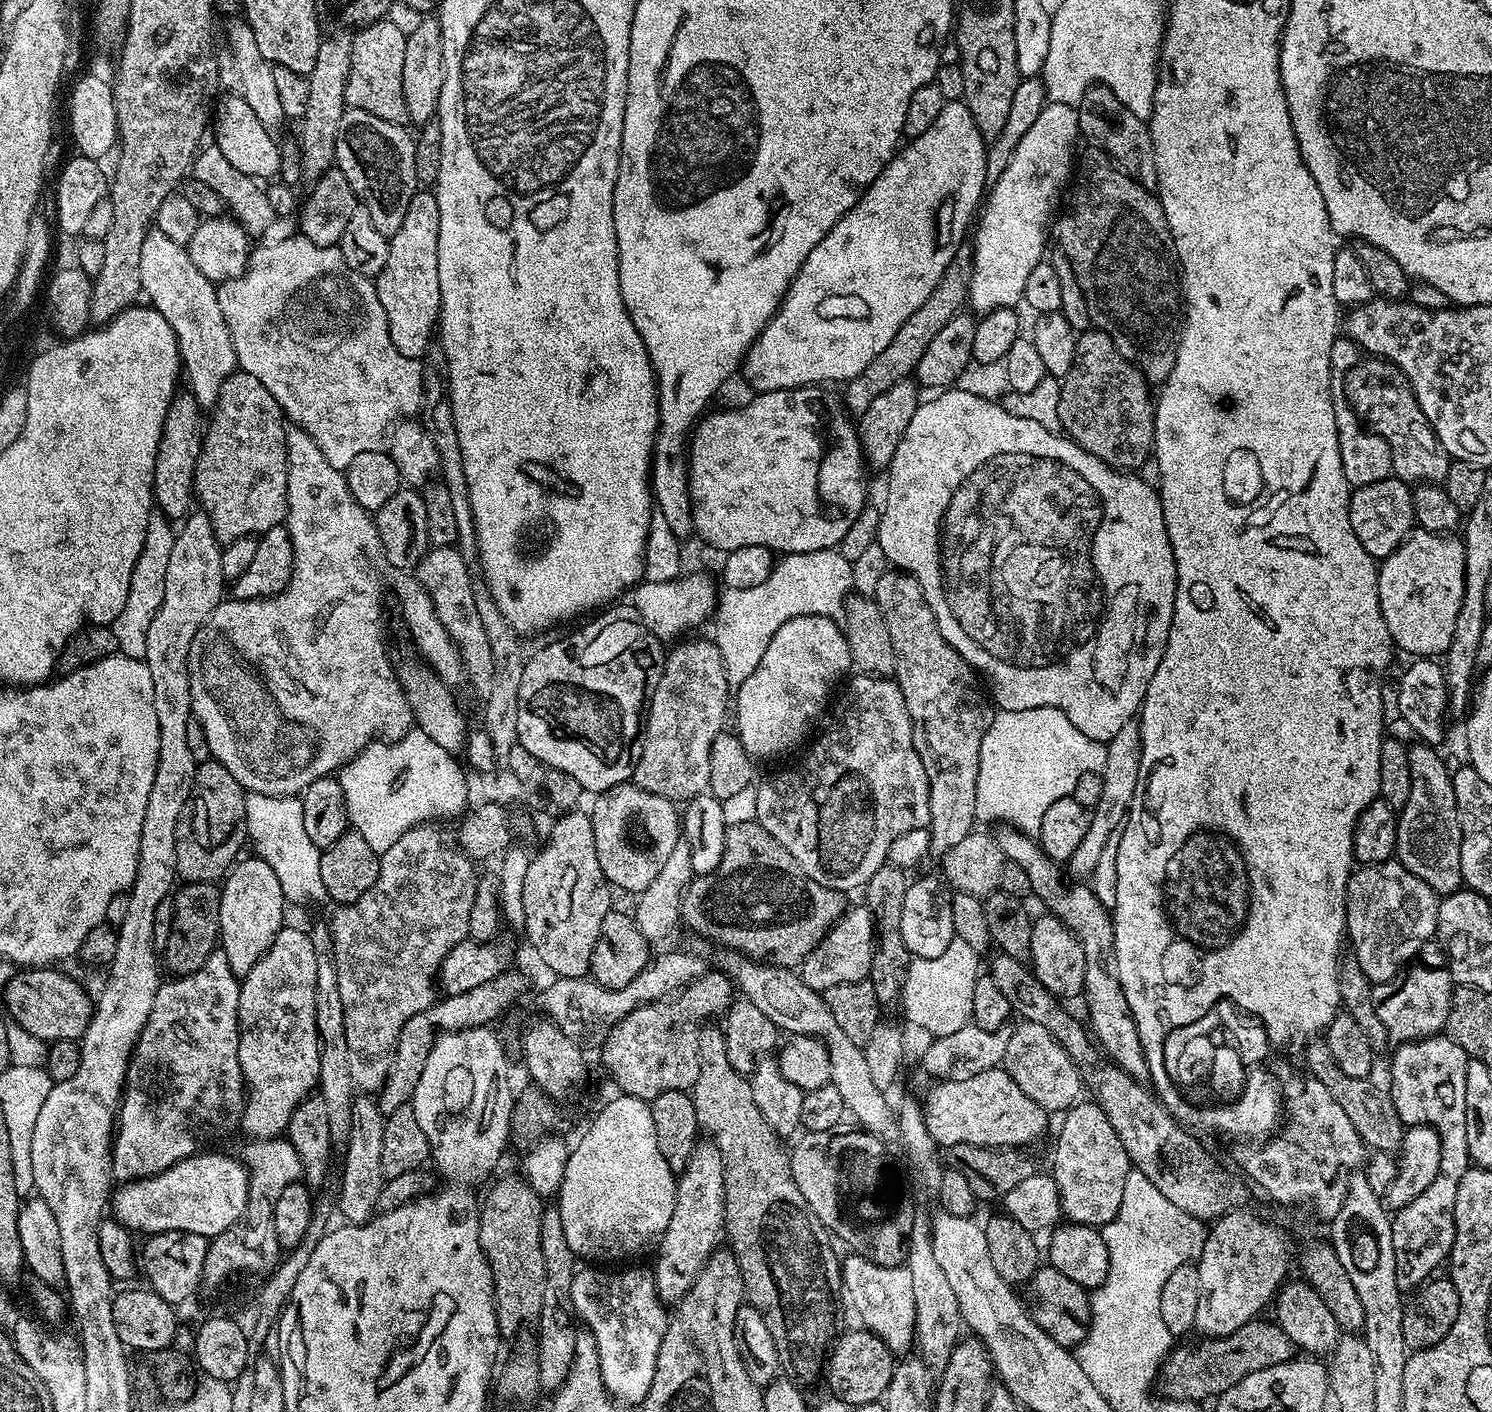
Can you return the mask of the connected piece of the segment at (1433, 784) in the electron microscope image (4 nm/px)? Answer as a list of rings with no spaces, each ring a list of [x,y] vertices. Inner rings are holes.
[[[1416,742],[1408,749],[1410,758],[1410,798],[1406,798],[1406,806],[1399,809],[1396,821],[1396,850],[1395,859],[1399,860],[1410,874],[1422,878],[1426,886],[1435,890],[1437,897],[1449,896],[1462,888],[1462,830],[1458,818],[1458,802],[1454,802],[1454,786],[1452,772],[1444,765],[1437,749],[1431,744]]]

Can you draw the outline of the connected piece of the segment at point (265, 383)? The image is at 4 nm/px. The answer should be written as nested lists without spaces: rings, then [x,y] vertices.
[[[299,234],[288,236],[285,240],[276,240],[273,244],[264,244],[261,248],[253,247],[248,256],[248,267],[244,273],[240,277],[221,283],[216,289],[216,297],[218,307],[222,309],[222,318],[226,318],[226,330],[230,330],[230,338],[234,342],[234,354],[239,371],[253,376],[264,387],[261,389],[276,399],[278,406],[284,411],[285,417],[295,427],[306,430],[306,434],[310,434],[310,438],[314,438],[314,442],[318,442],[318,450],[322,450],[322,454],[326,454],[326,462],[330,462],[330,466],[346,470],[350,466],[350,462],[354,462],[354,458],[358,458],[358,454],[381,451],[389,425],[397,418],[415,417],[420,403],[422,405],[425,403],[426,372],[420,369],[421,361],[406,358],[406,354],[398,354],[398,350],[390,338],[386,310],[382,310],[382,302],[378,302],[375,283],[369,277],[350,270],[350,266],[346,266],[346,258],[342,258],[339,247],[314,246],[314,242],[310,242]]]

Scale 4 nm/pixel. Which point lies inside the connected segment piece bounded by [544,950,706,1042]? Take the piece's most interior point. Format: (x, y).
(582, 1009)

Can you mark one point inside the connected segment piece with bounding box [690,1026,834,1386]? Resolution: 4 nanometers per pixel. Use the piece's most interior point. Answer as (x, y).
(769, 1226)

